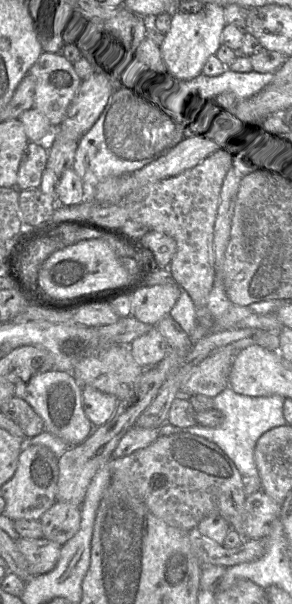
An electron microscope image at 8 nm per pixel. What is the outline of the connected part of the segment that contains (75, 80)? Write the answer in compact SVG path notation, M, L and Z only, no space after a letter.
M44 50L28 74L36 80L34 108L58 127L82 82L73 63L61 51Z

